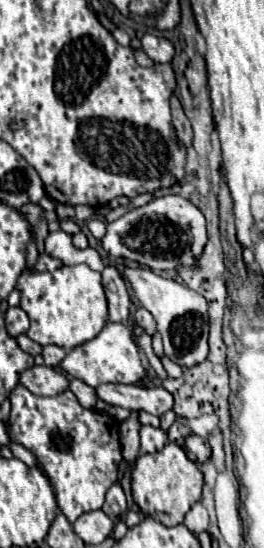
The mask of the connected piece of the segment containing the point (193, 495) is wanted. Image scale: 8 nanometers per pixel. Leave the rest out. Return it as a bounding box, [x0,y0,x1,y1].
[131,442,203,526]

